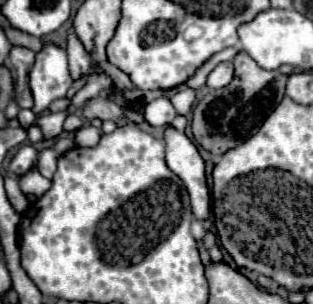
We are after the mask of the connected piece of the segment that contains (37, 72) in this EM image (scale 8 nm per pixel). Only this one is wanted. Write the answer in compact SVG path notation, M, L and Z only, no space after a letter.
M46 45L36 53L36 61L30 71L30 89L34 95L32 111L36 115L44 113L48 105L64 97L70 87L72 79L68 73L66 51L56 45Z

